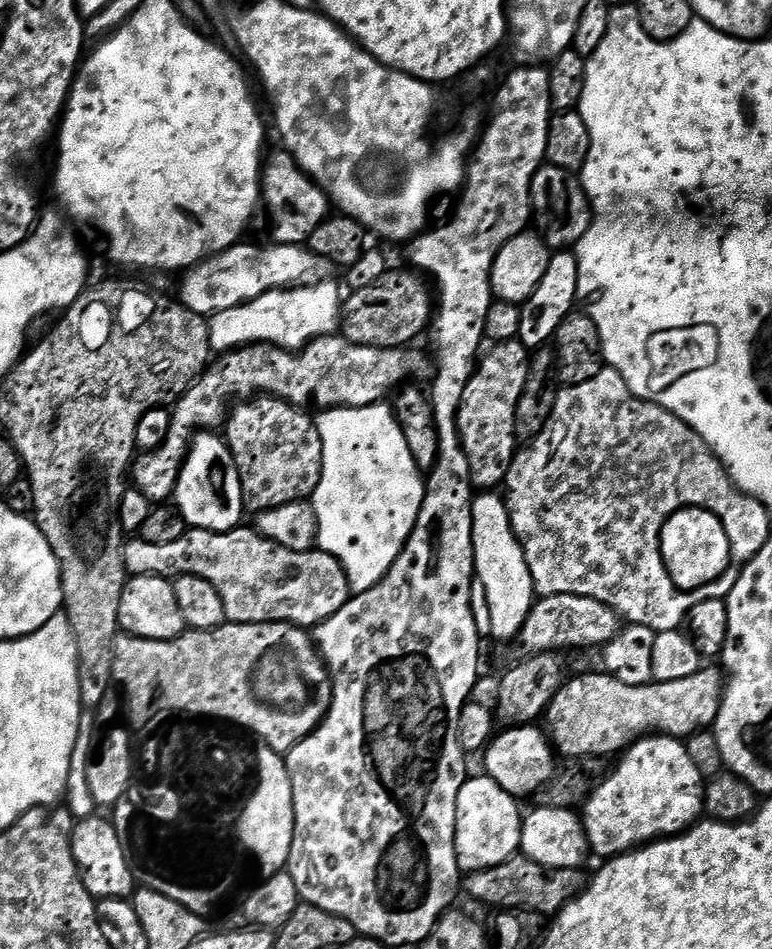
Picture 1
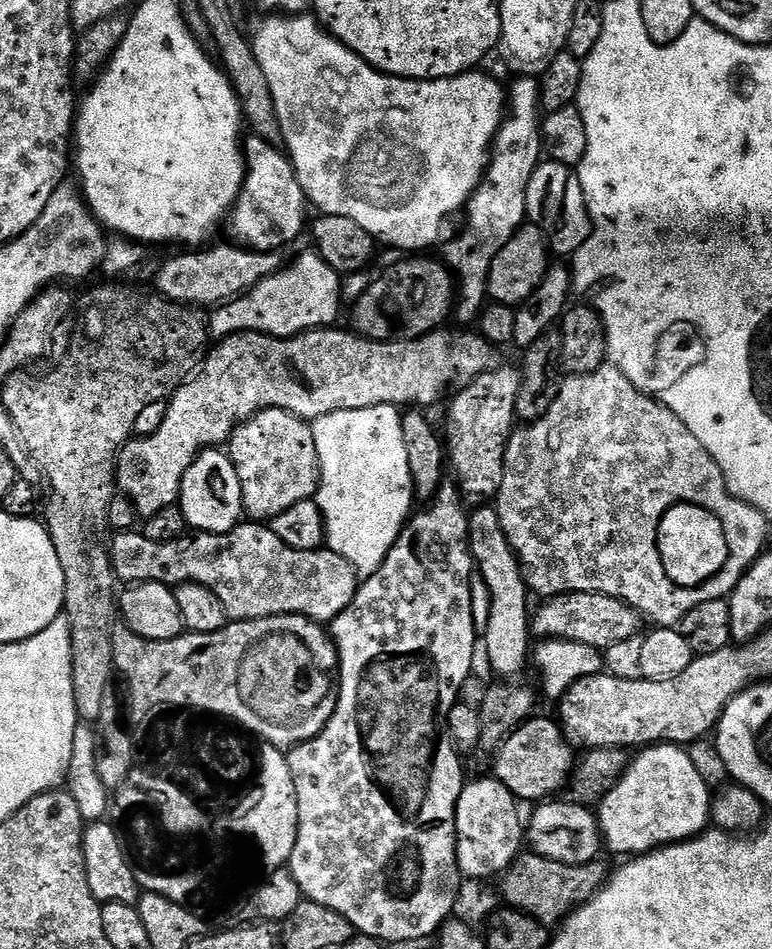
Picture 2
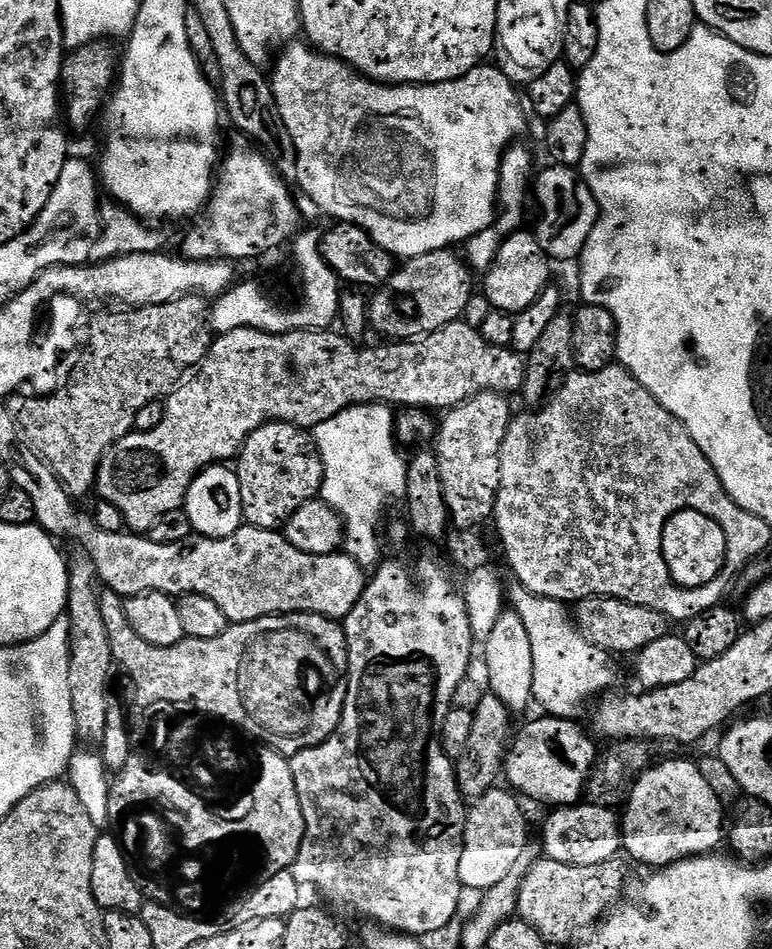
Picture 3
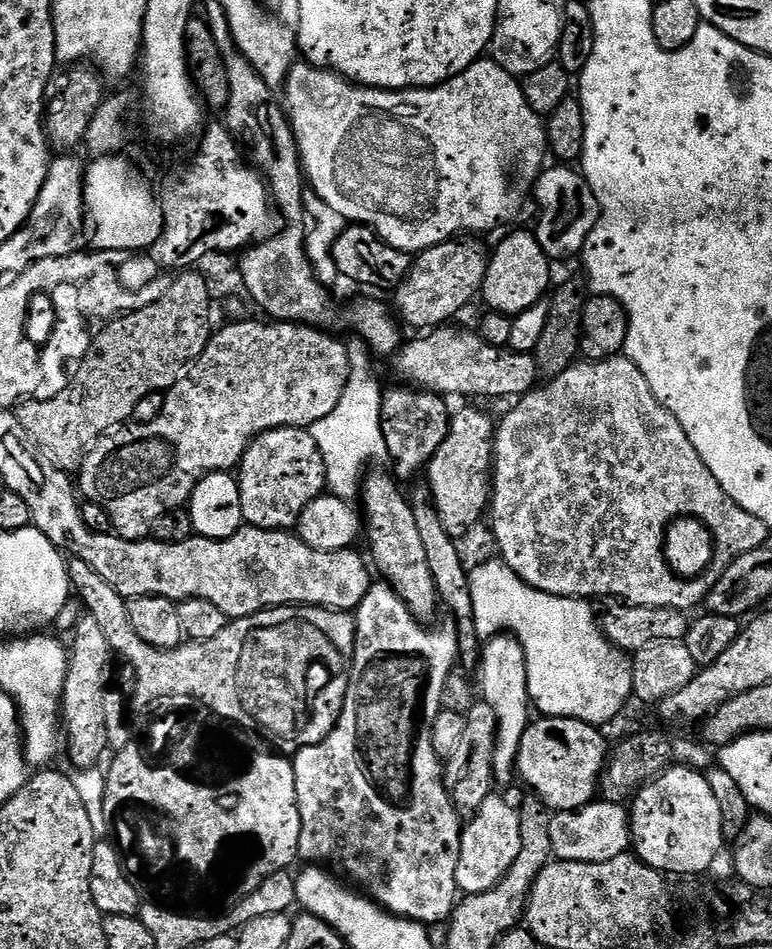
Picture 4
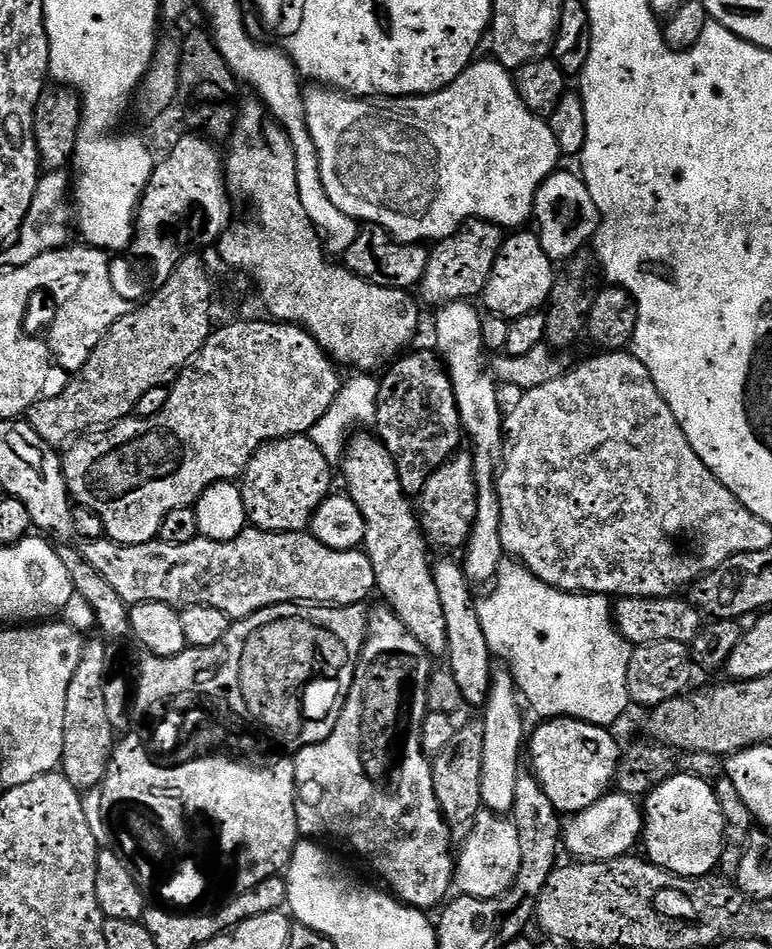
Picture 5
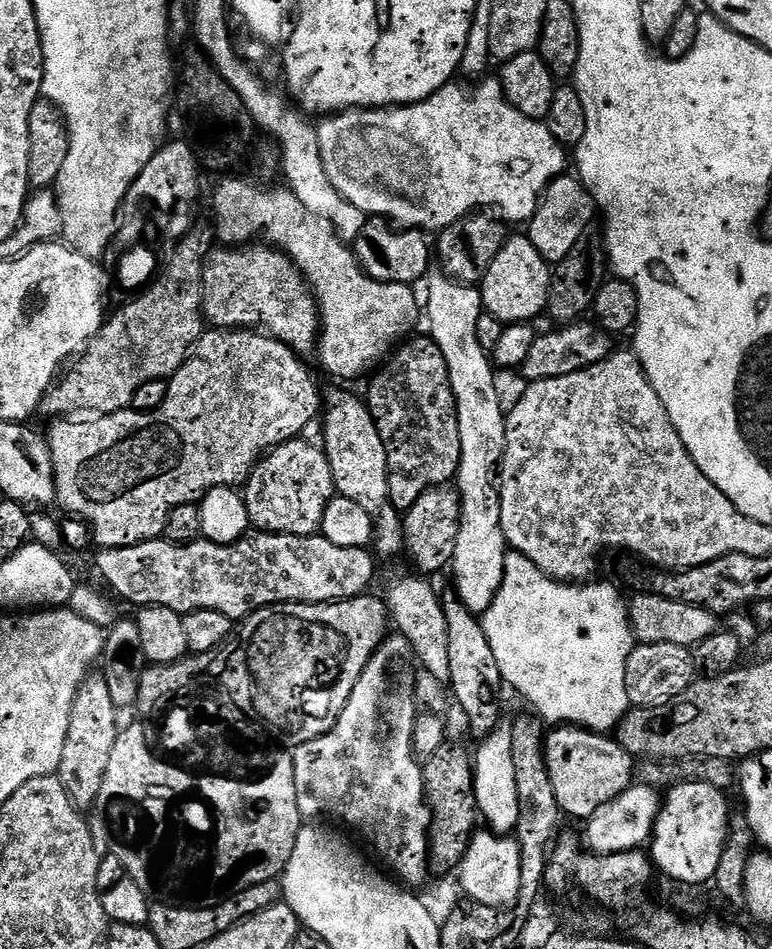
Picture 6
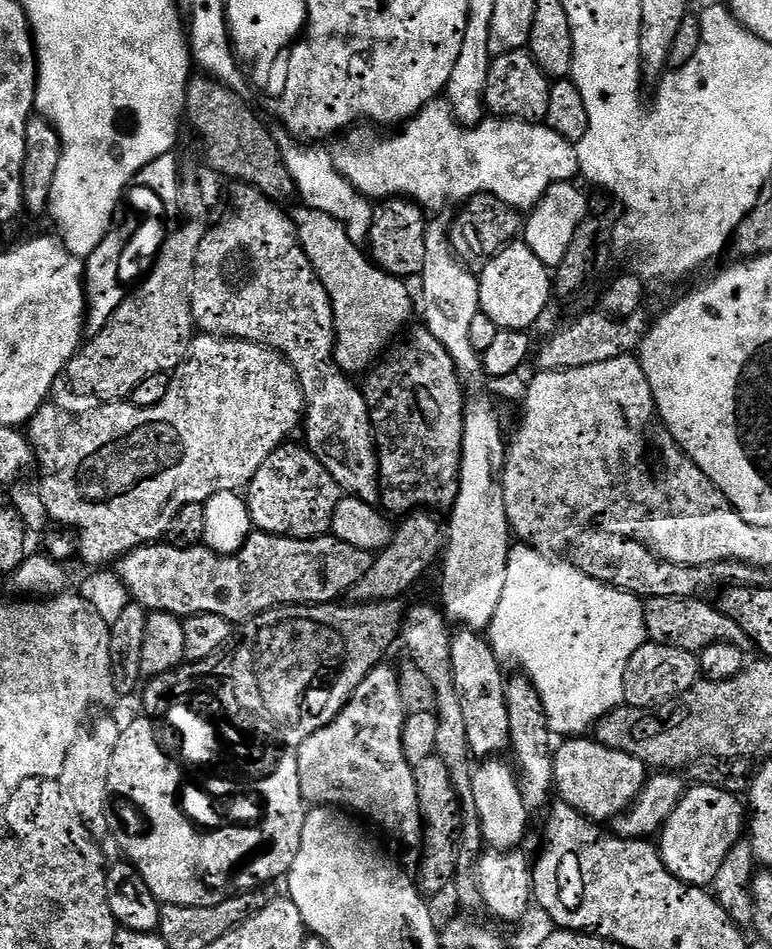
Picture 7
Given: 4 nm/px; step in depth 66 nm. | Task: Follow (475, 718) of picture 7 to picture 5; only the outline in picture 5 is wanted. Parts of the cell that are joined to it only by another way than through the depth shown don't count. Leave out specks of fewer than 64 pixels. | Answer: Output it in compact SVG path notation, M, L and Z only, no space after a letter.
M456 558L436 560L432 566L434 586L438 586L438 595L442 598L442 611L446 614L446 636L448 650L447 667L454 674L454 682L464 695L465 705L487 705L492 694L492 674L494 671L494 654L486 642L486 634L482 634L482 618L478 607L478 596L475 596L474 585L464 572L463 563Z

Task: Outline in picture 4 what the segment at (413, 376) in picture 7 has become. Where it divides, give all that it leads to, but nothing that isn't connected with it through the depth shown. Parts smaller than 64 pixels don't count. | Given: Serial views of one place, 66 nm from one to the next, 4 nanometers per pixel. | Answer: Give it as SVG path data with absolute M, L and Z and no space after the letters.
M411 386L388 388L381 402L381 428L385 435L388 460L401 481L425 471L432 456L442 446L450 423L449 401L445 397Z

